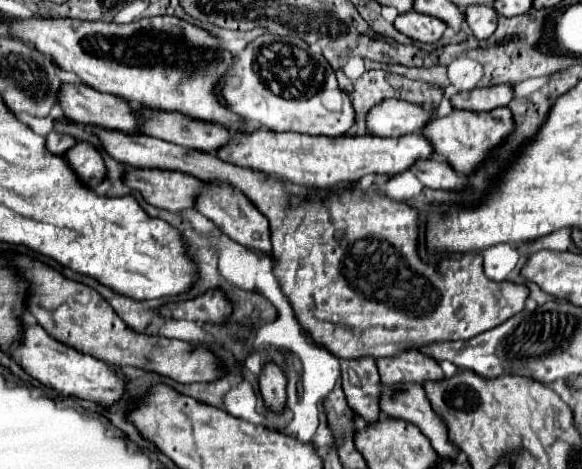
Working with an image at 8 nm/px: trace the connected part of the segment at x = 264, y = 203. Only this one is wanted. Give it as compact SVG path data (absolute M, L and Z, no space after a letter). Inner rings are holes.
M84 126L86 130L90 130L92 134L98 136L102 148L106 150L108 156L112 156L114 160L118 162L124 162L128 166L134 166L134 168L162 168L162 170L180 170L180 172L186 172L186 174L192 174L200 180L222 180L222 182L228 182L232 184L234 188L242 190L252 202L254 206L268 218L270 222L270 228L272 228L272 266L274 266L274 274L276 274L276 280L280 284L280 290L282 294L290 300L290 306L294 310L294 316L296 320L300 322L300 326L304 328L304 332L316 342L320 344L322 348L328 348L336 358L364 358L364 356L372 356L372 358L380 358L380 356L396 356L400 352L406 352L406 350L420 350L428 344L436 344L436 342L446 342L446 340L470 340L490 328L496 328L498 324L506 322L508 318L512 318L514 314L518 314L520 310L524 310L526 306L526 298L528 298L528 288L526 284L516 284L516 282L492 282L484 276L482 272L482 256L480 254L462 254L460 258L442 258L434 272L430 274L430 264L424 264L420 262L420 258L416 256L416 252L412 252L412 248L416 248L416 238L418 238L418 218L416 218L416 212L412 208L408 208L404 202L396 202L396 200L390 200L386 196L376 196L376 194L368 194L368 196L362 196L362 198L356 198L356 196L350 196L346 194L344 198L330 198L326 202L318 202L318 204L304 204L300 196L292 196L288 192L284 192L284 188L276 182L276 184L268 184L268 176L260 174L260 172L254 172L254 170L248 170L248 168L240 168L240 166L232 166L228 162L222 162L220 158L216 158L214 154L204 154L202 150L192 150L192 148L182 148L182 146L176 146L176 144L170 144L170 142L164 142L160 138L152 138L152 136L146 136L146 134L120 134L116 130L100 130L100 126ZM292 202L294 208L290 212L284 212L284 206Z

